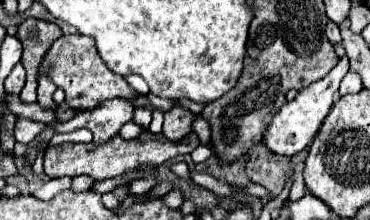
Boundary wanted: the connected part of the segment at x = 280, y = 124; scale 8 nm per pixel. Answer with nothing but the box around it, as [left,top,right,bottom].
[263,57,349,157]

